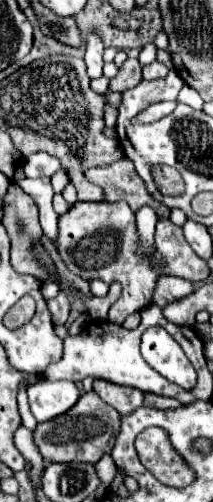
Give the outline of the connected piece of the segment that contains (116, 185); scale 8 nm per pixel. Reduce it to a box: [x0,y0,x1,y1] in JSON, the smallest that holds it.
[85,157,169,221]

